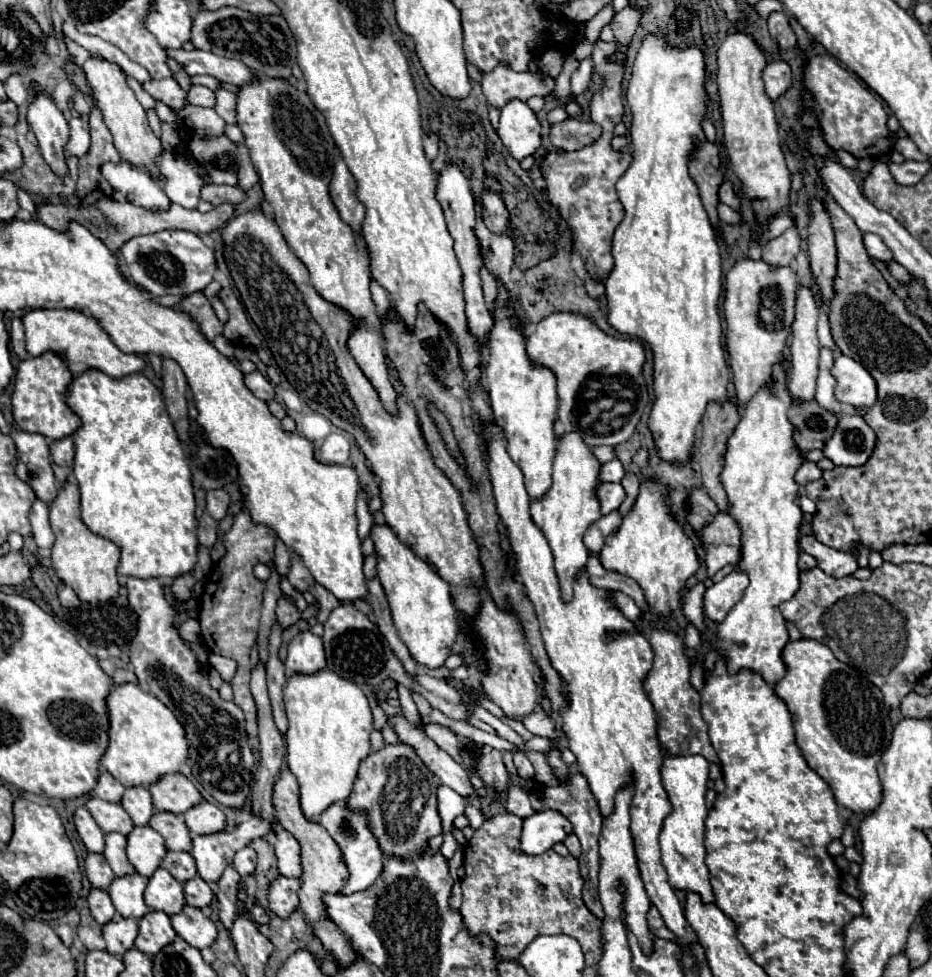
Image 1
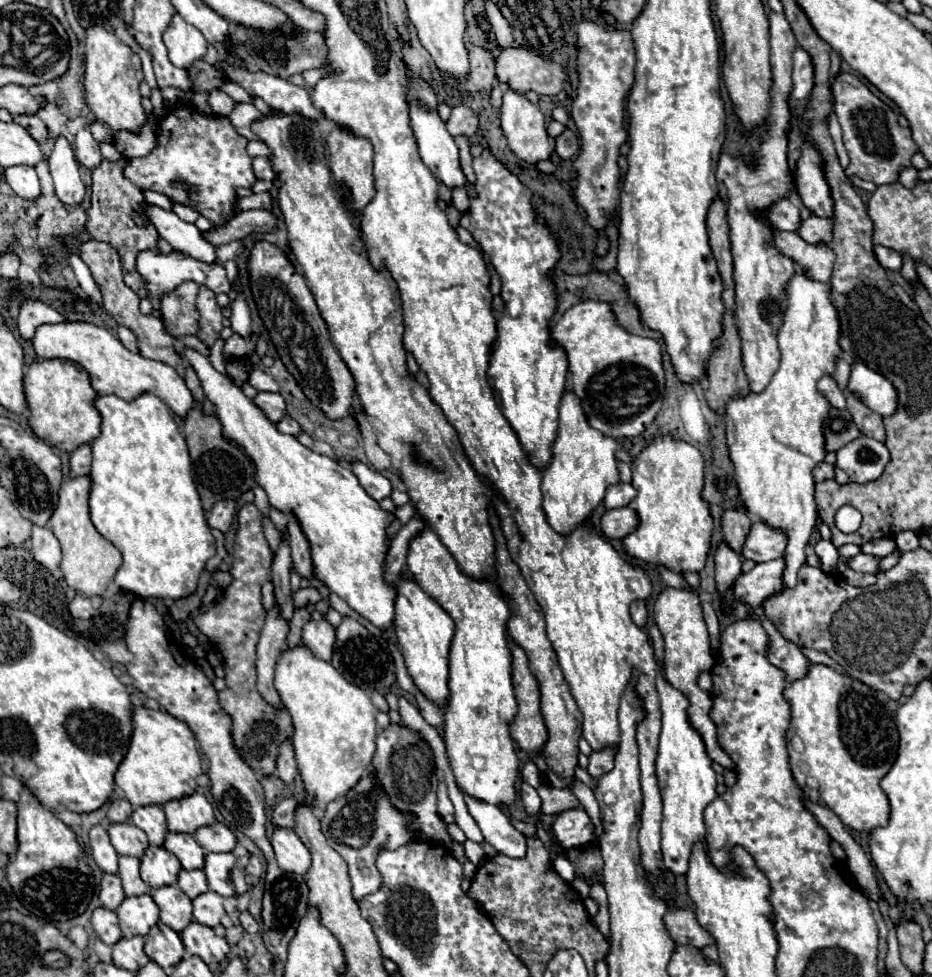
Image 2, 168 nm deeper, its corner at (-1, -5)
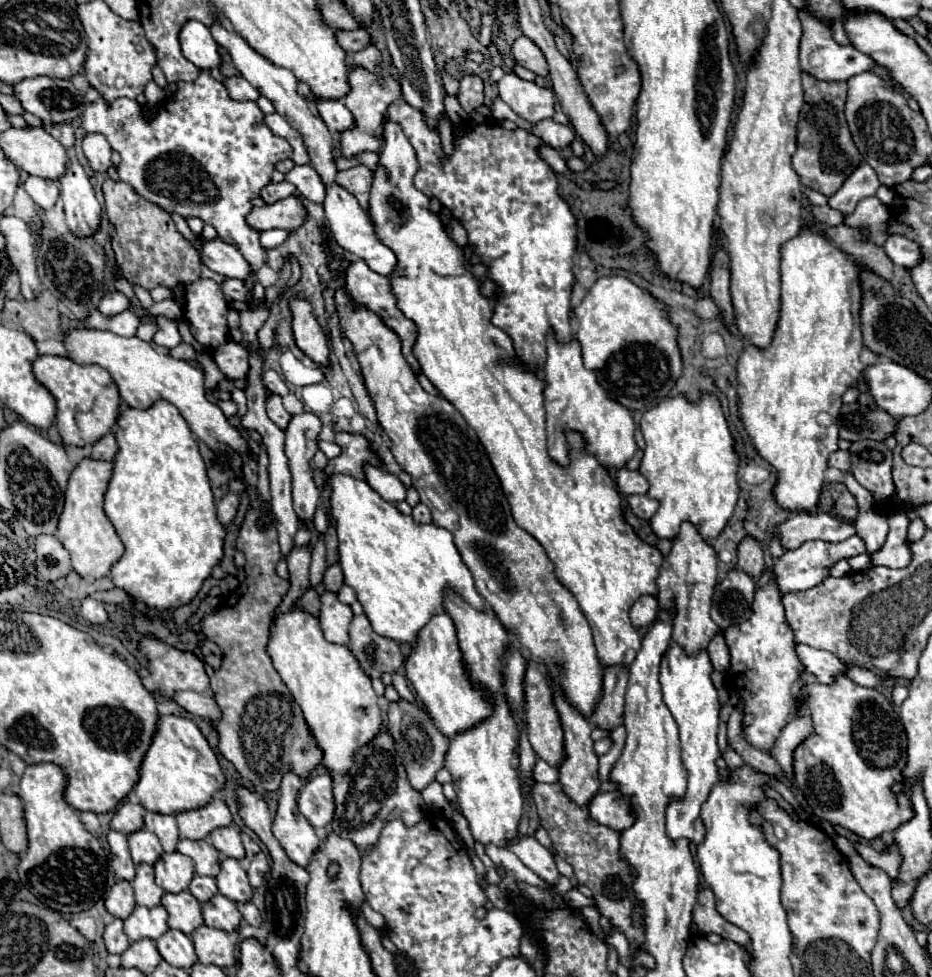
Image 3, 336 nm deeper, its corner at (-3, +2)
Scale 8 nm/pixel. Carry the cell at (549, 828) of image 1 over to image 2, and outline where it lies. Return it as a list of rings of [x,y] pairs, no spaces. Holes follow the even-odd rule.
[[[568,809],[556,815],[552,823],[552,843],[562,849],[588,845],[592,839],[592,823],[584,809]]]

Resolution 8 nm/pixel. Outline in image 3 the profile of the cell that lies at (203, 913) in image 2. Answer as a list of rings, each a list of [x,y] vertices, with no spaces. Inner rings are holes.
[[[216,894],[212,900],[202,904],[202,914],[204,914],[206,926],[218,928],[224,932],[238,930],[238,926],[242,922],[242,914],[238,912],[236,904],[222,894]]]

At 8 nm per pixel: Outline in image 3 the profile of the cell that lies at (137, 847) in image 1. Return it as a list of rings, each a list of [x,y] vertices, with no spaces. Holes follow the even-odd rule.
[[[180,852],[164,854],[162,860],[158,860],[158,864],[154,866],[154,870],[156,870],[156,884],[172,894],[188,890],[196,874],[194,862]]]

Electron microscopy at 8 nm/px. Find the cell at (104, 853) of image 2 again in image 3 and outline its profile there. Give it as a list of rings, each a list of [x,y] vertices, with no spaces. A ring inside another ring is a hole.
[[[108,832],[106,836],[108,844],[110,844],[110,862],[112,868],[116,872],[118,878],[132,882],[136,876],[136,866],[130,860],[130,852],[128,852],[128,836],[122,832]]]

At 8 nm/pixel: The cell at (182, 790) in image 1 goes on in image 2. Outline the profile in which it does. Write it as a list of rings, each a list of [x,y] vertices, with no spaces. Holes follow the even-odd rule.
[[[198,791],[182,799],[168,801],[162,805],[162,809],[166,815],[168,829],[178,831],[178,833],[194,833],[198,827],[216,821],[212,805]]]

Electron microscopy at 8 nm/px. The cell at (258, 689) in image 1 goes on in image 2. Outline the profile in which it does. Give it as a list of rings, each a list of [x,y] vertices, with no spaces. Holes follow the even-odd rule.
[[[272,609],[266,615],[266,623],[260,633],[256,669],[258,669],[258,691],[262,699],[276,709],[282,709],[282,701],[274,689],[274,667],[280,653],[286,647],[286,635],[288,635],[288,623],[278,617],[276,609]]]

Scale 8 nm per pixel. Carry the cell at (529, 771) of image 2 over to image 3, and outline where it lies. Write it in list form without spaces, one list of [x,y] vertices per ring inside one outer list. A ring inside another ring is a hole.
[[[538,760],[534,766],[534,780],[536,782],[558,782],[558,770],[546,764],[544,760]]]

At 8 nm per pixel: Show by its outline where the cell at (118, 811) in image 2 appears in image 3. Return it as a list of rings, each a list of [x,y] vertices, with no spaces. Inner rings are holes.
[[[122,802],[112,818],[112,830],[118,830],[122,834],[132,834],[140,828],[144,828],[144,808],[134,802]]]

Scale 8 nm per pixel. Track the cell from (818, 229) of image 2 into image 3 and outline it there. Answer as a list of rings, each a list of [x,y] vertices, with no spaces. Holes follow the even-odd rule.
[[[862,162],[854,170],[854,174],[842,184],[842,188],[834,196],[830,196],[828,202],[832,208],[838,208],[846,214],[852,214],[856,204],[864,198],[876,196],[878,188],[880,188],[880,182],[878,182],[876,172],[866,162]]]

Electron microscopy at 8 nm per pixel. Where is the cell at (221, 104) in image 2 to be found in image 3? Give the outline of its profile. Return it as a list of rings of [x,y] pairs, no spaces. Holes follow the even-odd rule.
[[[234,76],[234,78],[226,78],[226,88],[230,92],[230,96],[234,96],[234,100],[252,100],[256,102],[262,94],[256,86],[252,86],[244,76]]]

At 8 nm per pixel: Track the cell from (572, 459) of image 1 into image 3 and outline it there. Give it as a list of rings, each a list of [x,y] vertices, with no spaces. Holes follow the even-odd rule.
[[[554,330],[548,332],[546,338],[548,358],[546,358],[546,428],[548,428],[548,450],[550,456],[566,466],[568,464],[568,448],[566,448],[566,430],[582,432],[588,444],[588,450],[598,456],[598,460],[606,468],[624,468],[626,462],[638,450],[634,440],[634,418],[632,412],[608,398],[608,392],[600,386],[596,372],[584,368],[580,342],[558,342]]]

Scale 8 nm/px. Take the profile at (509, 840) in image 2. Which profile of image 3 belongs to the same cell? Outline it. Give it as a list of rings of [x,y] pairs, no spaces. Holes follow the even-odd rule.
[[[518,836],[508,844],[508,850],[512,850],[532,872],[536,872],[544,882],[550,886],[556,886],[560,880],[560,872],[556,870],[552,854],[532,836]]]

